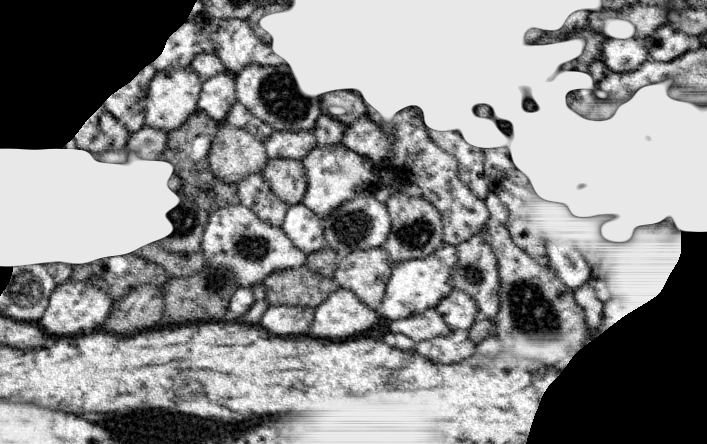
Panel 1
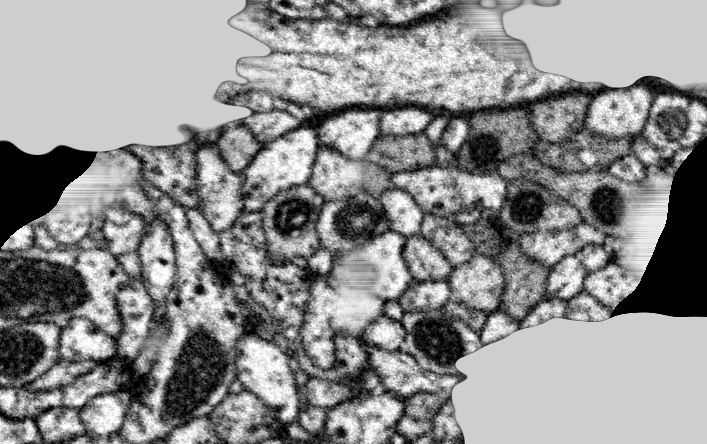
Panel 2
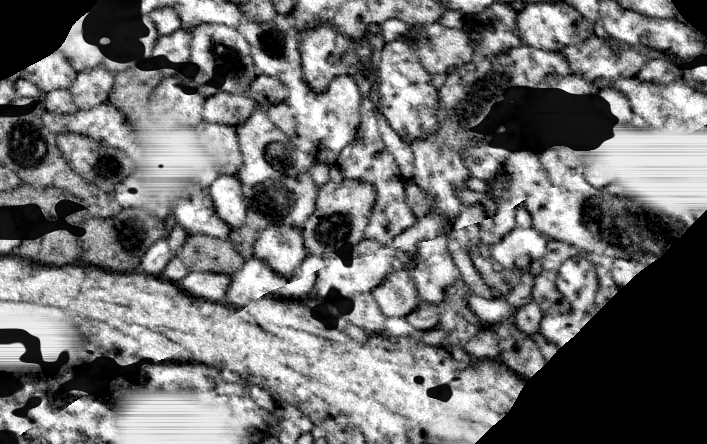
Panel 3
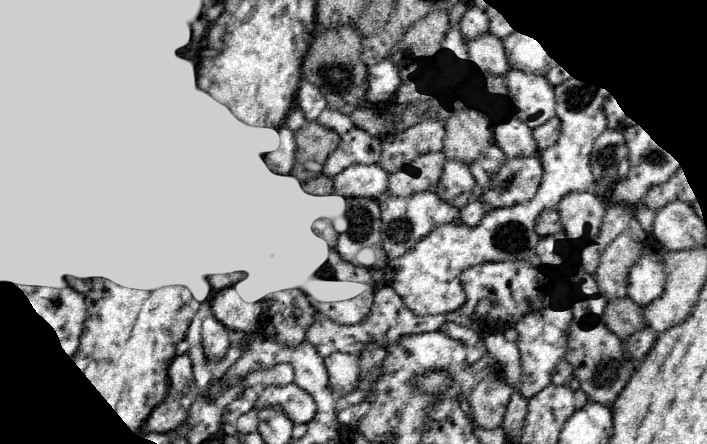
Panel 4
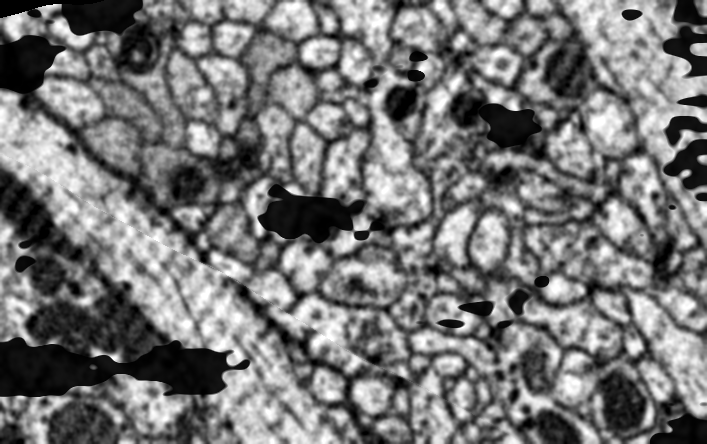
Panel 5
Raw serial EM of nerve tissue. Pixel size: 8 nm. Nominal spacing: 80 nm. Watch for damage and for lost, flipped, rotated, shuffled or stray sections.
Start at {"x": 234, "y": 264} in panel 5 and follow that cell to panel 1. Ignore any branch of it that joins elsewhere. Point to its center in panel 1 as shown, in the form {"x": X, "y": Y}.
{"x": 289, "y": 321}

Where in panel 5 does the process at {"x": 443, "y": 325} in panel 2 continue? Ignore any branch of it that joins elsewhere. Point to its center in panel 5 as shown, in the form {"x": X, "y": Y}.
{"x": 354, "y": 65}

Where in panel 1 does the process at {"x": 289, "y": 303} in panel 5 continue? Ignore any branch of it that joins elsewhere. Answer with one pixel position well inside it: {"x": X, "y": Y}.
{"x": 340, "y": 316}

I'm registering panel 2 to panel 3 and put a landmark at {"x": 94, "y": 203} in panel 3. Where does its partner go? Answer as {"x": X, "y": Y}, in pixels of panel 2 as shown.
{"x": 527, "y": 169}

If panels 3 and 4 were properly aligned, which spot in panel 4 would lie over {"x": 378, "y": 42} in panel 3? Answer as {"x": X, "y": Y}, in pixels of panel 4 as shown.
{"x": 503, "y": 341}

